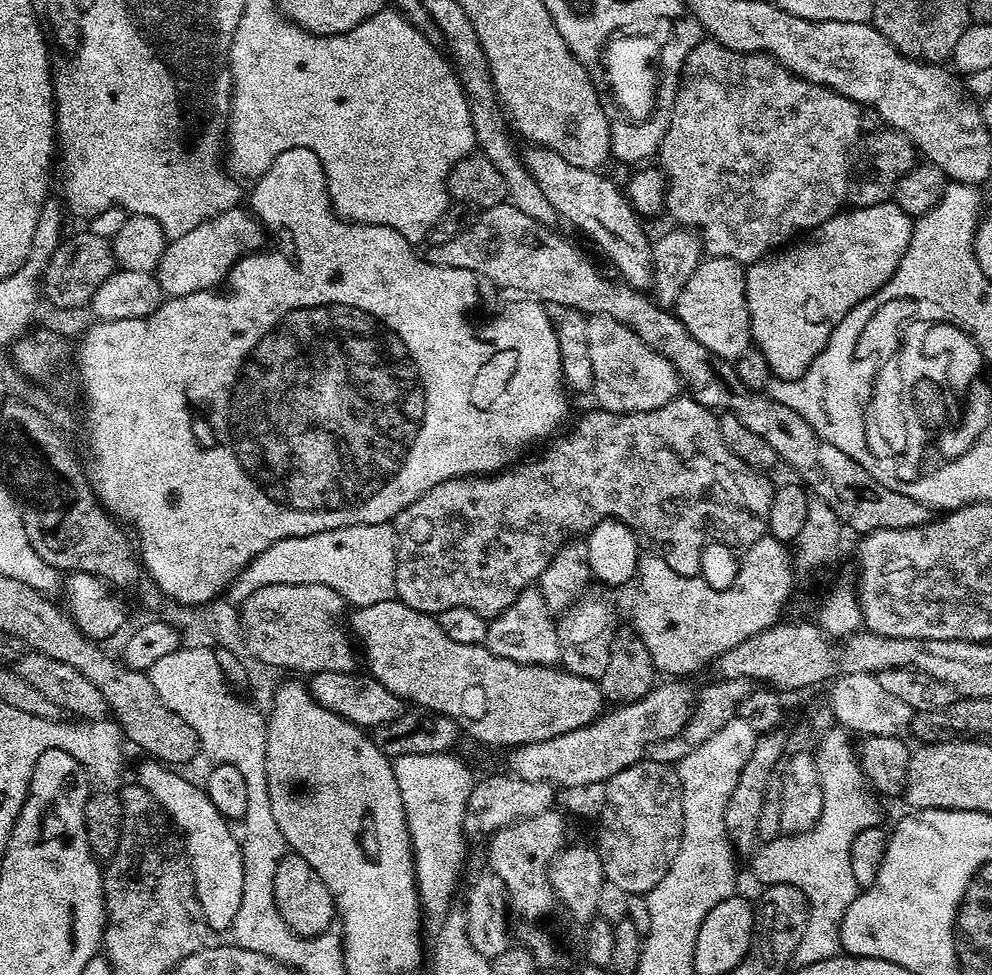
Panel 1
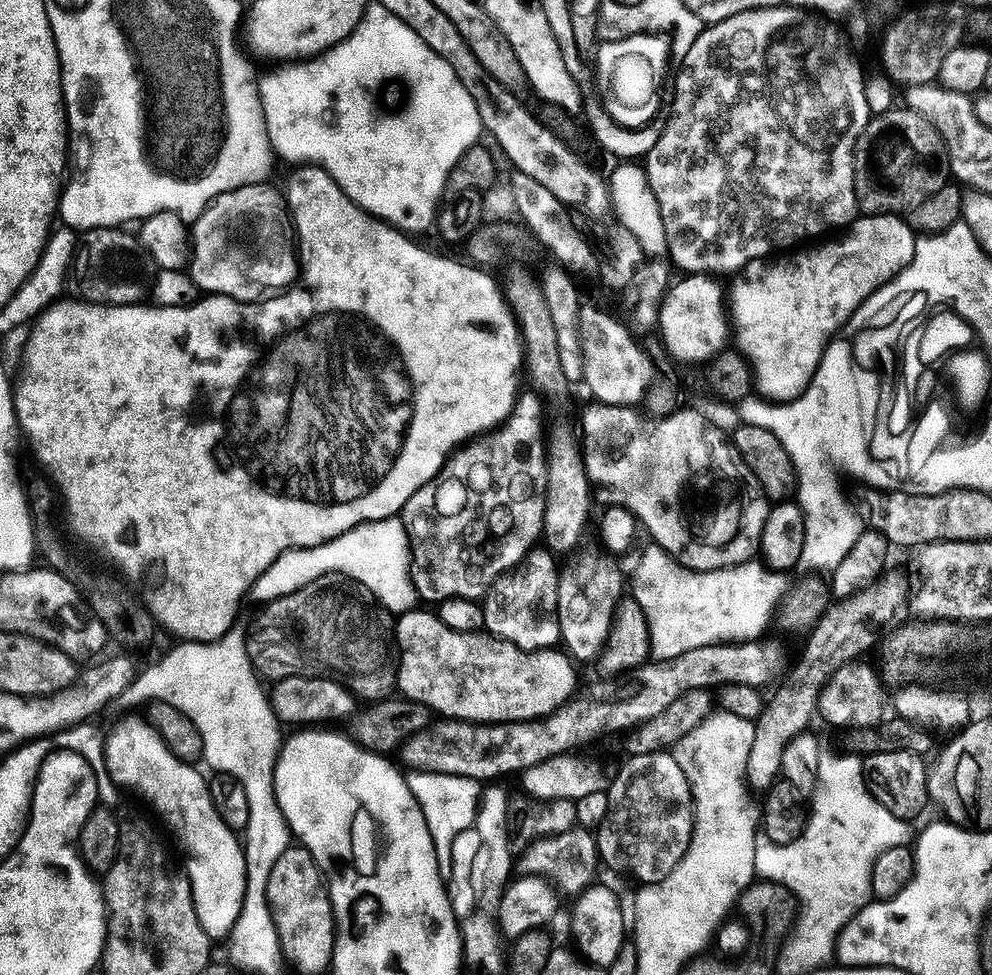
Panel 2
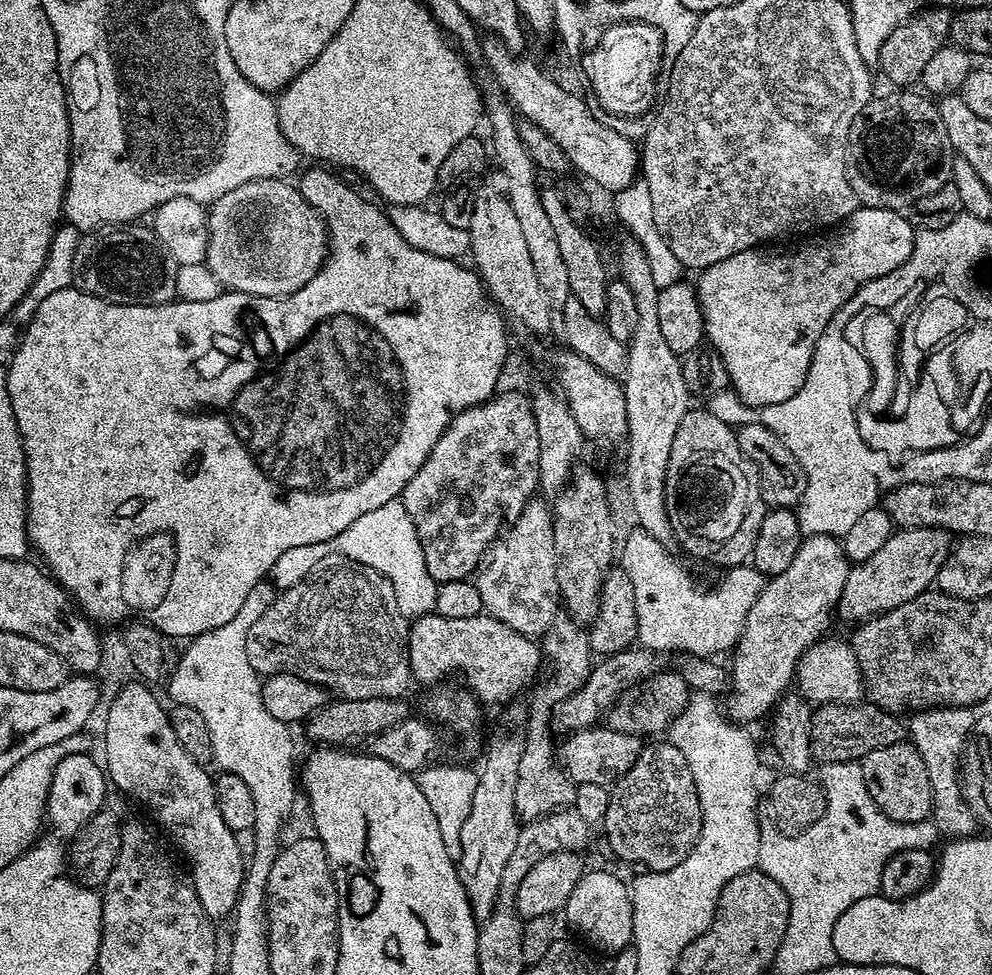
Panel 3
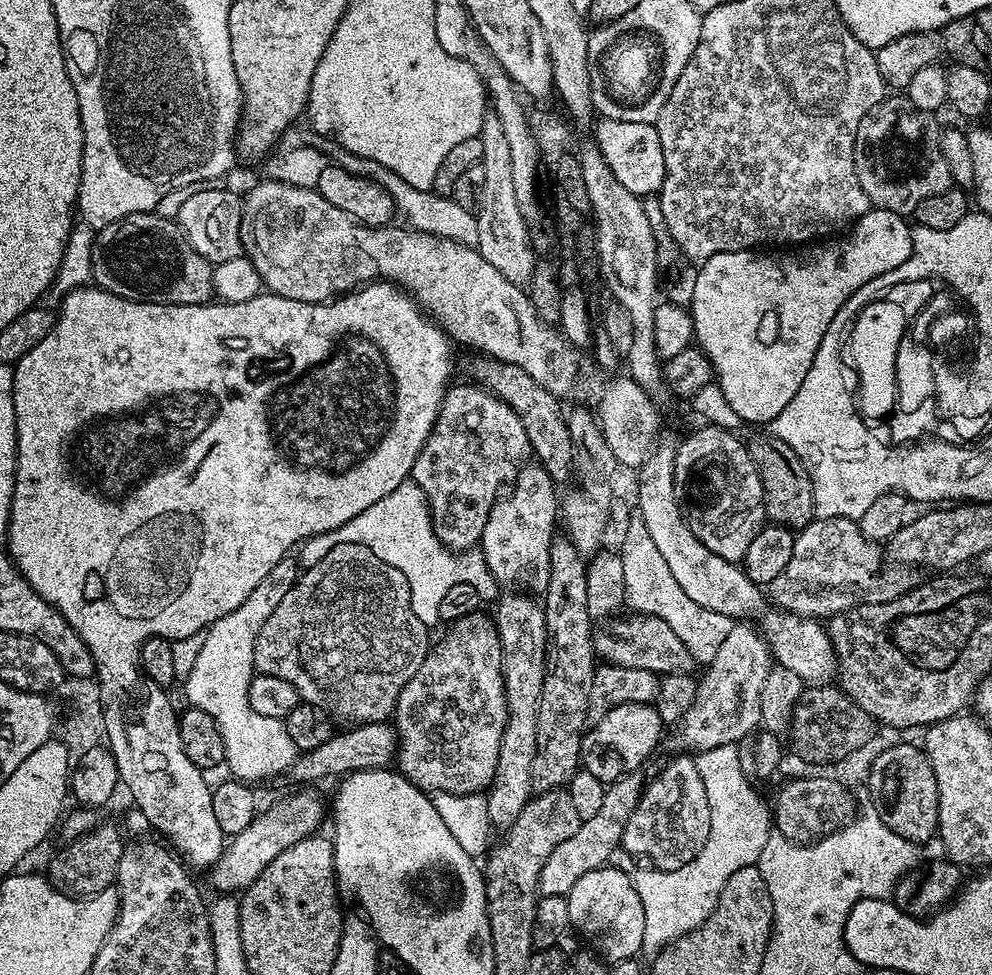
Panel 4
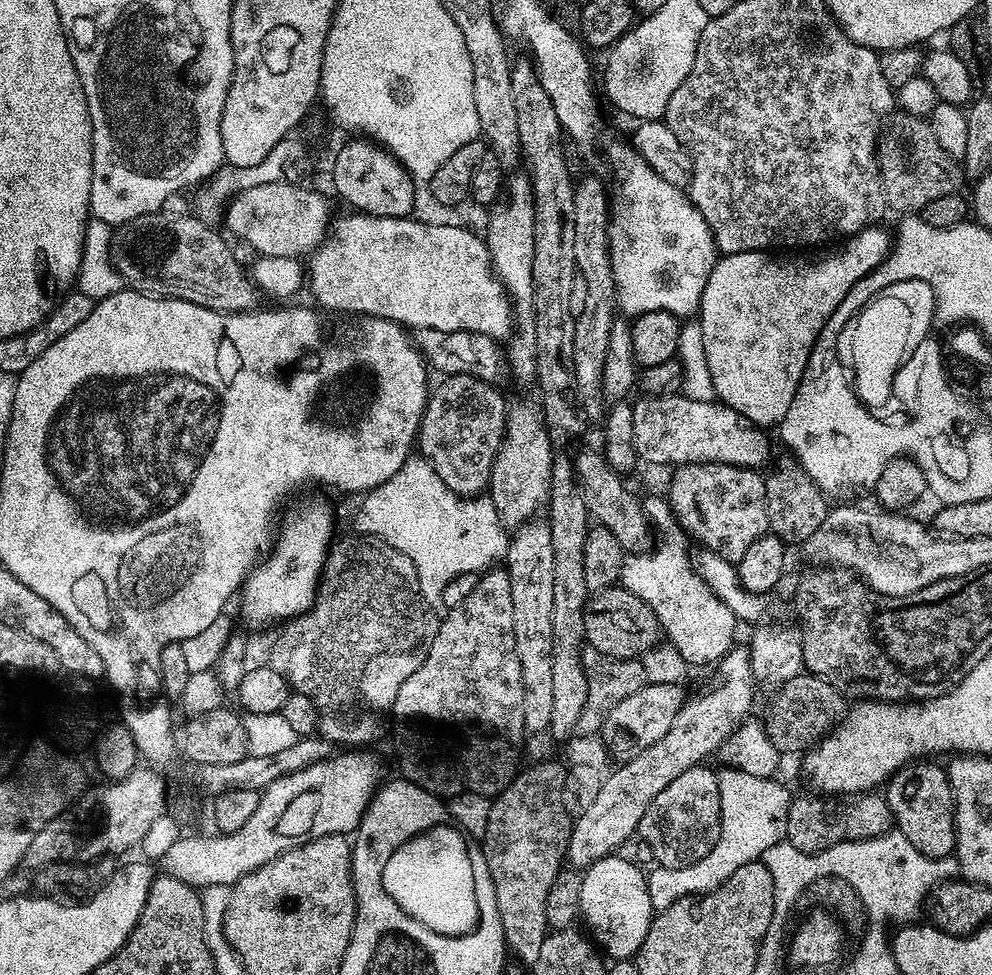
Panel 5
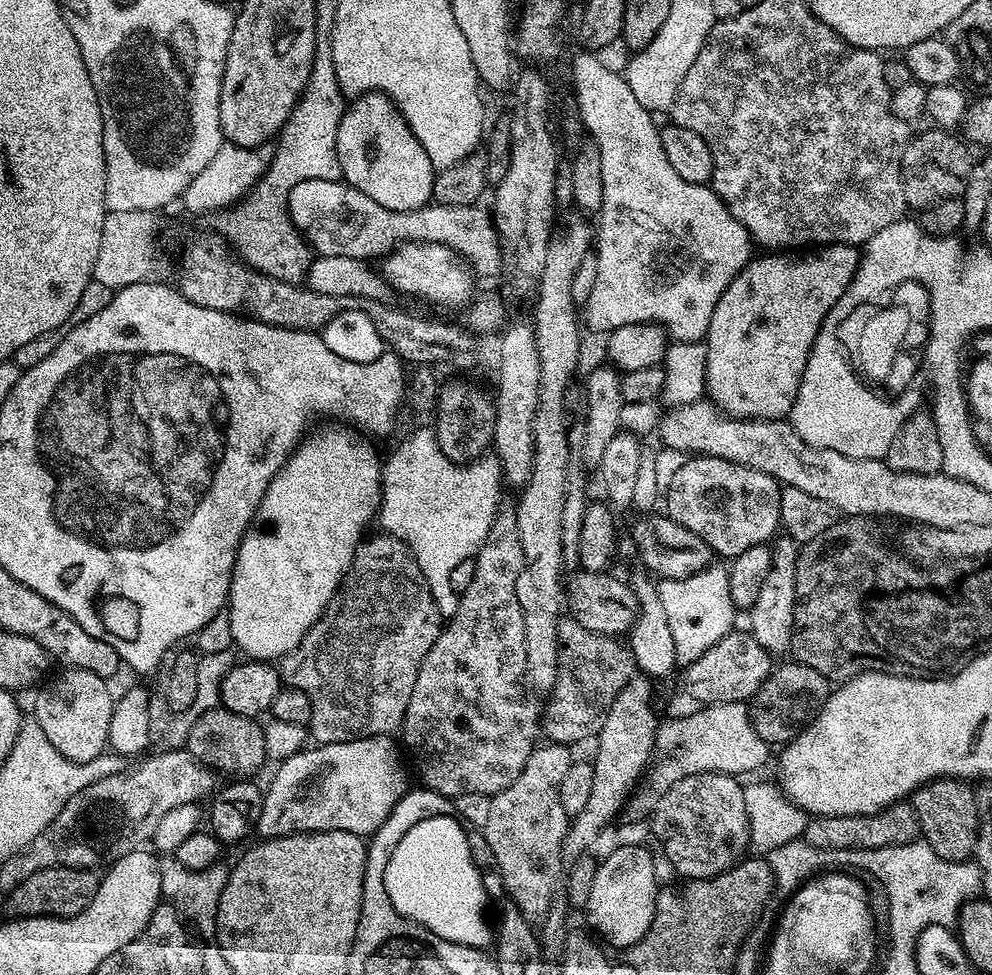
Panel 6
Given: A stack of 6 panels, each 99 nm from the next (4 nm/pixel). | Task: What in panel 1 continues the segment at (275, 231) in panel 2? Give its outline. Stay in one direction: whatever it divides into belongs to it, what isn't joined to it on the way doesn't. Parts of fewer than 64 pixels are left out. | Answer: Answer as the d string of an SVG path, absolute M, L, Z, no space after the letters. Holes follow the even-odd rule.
M233 206L217 216L203 220L194 230L175 237L165 247L154 277L165 297L189 296L201 290L212 290L225 283L236 261L256 254L264 244L266 229L247 207Z

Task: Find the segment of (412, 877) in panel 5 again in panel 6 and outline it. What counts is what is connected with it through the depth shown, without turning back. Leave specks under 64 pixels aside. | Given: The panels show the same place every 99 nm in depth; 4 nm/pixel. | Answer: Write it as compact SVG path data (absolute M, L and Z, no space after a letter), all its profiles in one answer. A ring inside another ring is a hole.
M430 820L414 828L400 848L396 850L396 856L390 862L388 868L388 888L390 888L391 904L405 919L415 921L428 931L438 934L446 941L454 942L456 945L466 945L471 948L487 949L494 938L493 929L486 920L486 904L488 896L480 886L475 886L475 878L472 876L468 862L473 861L471 850L452 850L460 848L460 834L456 834L462 824L457 820Z

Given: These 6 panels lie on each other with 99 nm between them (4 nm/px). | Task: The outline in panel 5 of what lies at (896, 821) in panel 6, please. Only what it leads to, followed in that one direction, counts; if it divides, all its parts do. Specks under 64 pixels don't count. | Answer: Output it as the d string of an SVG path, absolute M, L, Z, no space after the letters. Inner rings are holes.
M869 790L859 794L797 795L792 801L786 818L786 840L800 852L813 854L824 852L830 846L838 846L851 840L869 840L893 831L894 821L890 806L883 795Z

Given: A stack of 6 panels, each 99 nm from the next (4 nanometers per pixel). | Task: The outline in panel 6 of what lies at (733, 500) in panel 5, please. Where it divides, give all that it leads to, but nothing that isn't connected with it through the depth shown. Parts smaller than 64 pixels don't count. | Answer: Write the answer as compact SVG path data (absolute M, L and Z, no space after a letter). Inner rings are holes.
M693 455L686 460L685 465L675 475L674 482L671 483L666 493L666 499L668 499L666 512L673 520L686 526L686 530L698 534L698 538L702 538L702 542L706 542L712 547L713 553L720 555L721 552L725 558L731 558L742 554L742 550L750 550L750 546L768 544L777 535L778 529L781 527L781 491L780 481L774 479L770 474L762 474L762 470L726 462L722 458L713 456Z

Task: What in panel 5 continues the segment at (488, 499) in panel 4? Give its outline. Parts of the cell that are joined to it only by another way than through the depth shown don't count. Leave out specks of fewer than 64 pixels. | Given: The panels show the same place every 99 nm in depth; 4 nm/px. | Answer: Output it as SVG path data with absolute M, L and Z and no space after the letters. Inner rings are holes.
M444 376L441 381L437 388L435 385L428 393L428 405L424 407L424 416L420 419L418 452L432 465L438 478L446 482L451 492L461 498L475 498L488 487L494 458L504 437L506 400L500 397L499 387L482 382L473 376Z

